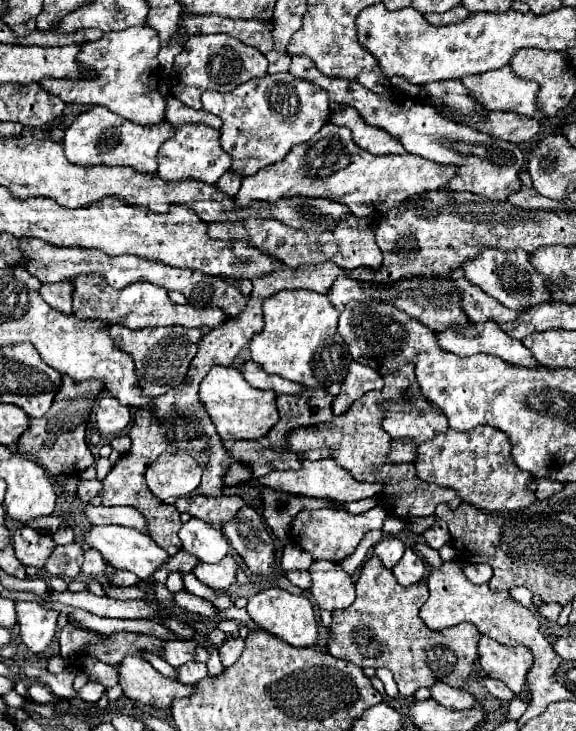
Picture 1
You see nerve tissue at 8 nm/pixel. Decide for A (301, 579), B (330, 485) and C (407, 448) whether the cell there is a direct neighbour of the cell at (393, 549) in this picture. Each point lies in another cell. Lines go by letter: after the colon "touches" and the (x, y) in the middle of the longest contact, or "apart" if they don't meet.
A: apart
B: apart
C: apart

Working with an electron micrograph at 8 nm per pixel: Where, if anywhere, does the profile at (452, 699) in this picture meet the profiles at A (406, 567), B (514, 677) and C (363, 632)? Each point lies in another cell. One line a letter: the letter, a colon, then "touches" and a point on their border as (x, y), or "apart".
A: apart
B: apart
C: touches (446, 683)

